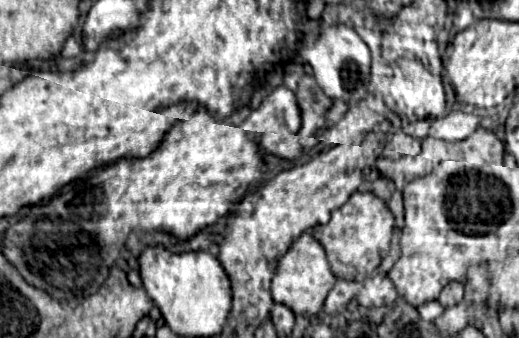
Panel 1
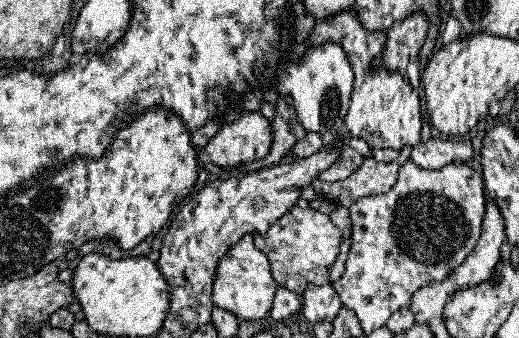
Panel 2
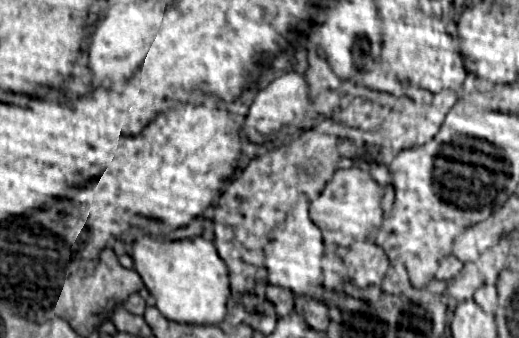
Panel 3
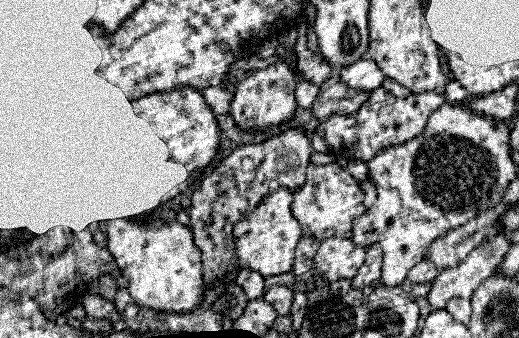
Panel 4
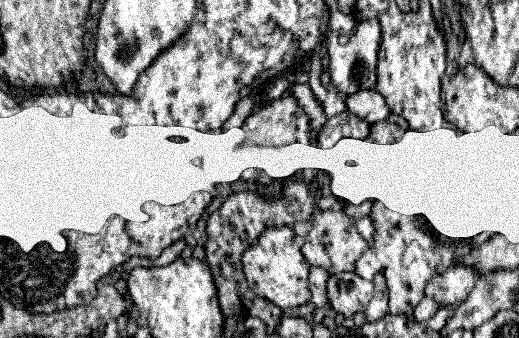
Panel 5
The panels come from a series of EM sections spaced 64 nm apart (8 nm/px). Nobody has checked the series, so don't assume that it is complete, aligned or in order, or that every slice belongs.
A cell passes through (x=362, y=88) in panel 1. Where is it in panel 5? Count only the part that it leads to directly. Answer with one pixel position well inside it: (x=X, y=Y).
(x=354, y=46)

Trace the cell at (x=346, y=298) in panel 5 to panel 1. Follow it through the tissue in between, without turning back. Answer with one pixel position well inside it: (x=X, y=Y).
(x=372, y=298)

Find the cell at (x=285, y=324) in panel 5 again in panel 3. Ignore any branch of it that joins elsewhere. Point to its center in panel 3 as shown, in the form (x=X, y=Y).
(x=316, y=312)

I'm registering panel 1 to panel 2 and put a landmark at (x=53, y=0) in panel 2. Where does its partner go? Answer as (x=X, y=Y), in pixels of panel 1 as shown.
(x=57, y=2)

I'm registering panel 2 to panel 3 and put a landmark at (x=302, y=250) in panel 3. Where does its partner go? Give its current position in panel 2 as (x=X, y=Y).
(x=249, y=276)

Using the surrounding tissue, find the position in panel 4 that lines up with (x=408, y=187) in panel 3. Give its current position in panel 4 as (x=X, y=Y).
(x=391, y=185)

